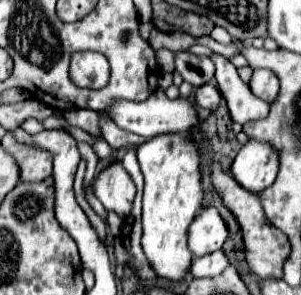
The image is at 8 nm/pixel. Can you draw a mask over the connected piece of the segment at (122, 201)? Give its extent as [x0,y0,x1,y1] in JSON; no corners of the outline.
[93,163,135,217]

